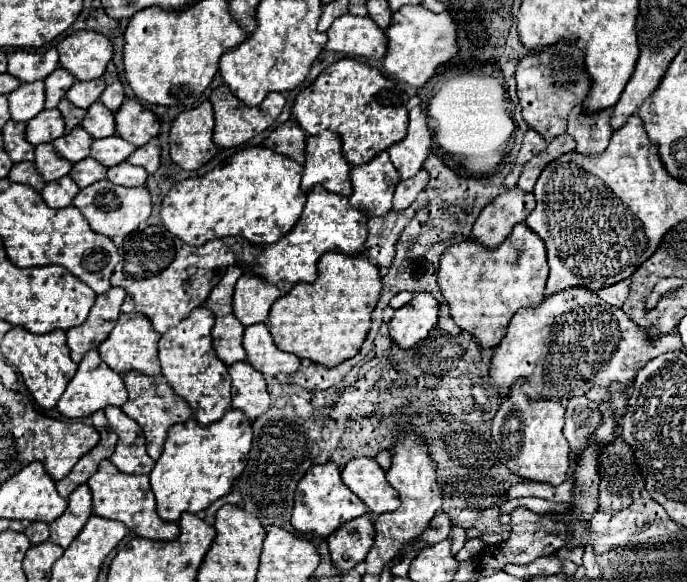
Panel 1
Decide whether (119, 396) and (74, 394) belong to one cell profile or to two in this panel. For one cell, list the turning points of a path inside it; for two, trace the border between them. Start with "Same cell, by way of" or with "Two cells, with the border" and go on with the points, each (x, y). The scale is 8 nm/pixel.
Same cell, by way of (77, 388)

